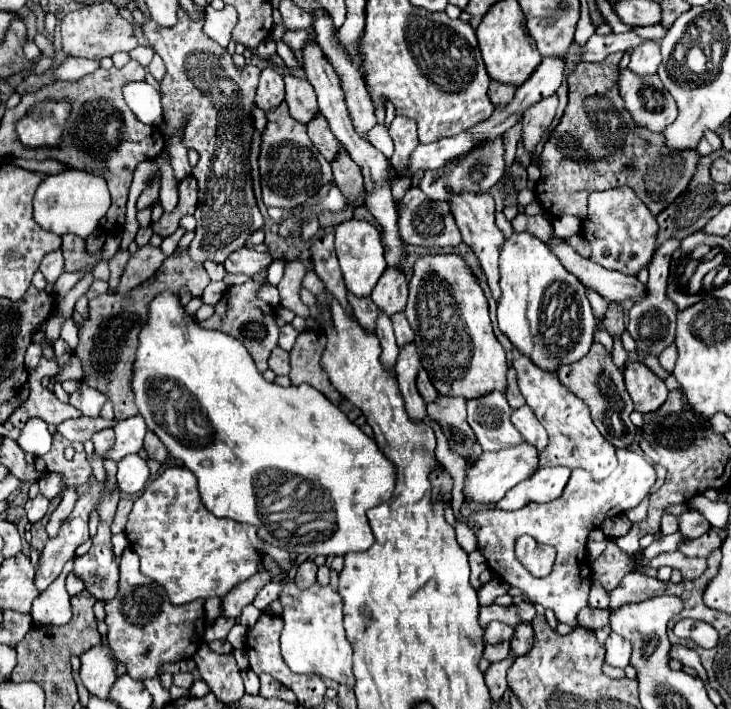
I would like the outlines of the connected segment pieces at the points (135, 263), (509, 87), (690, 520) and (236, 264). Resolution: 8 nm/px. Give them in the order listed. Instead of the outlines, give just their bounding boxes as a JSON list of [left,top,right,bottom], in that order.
[[113,244,165,294],[489,80,517,104],[679,510,709,538],[225,248,273,274]]

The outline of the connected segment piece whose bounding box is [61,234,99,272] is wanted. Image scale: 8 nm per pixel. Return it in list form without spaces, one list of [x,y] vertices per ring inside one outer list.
[[[65,234],[63,236],[61,250],[63,250],[63,256],[65,256],[65,270],[67,272],[77,272],[83,266],[95,264],[97,258],[99,258],[99,254],[87,256],[87,252],[85,252],[85,240],[79,238],[79,236],[73,236],[73,234]]]

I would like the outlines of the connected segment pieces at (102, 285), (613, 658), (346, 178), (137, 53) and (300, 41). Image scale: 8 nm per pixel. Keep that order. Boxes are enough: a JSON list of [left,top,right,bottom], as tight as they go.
[[85,280,109,300],[605,634,631,668],[331,154,363,198],[129,46,154,67],[283,30,307,50]]

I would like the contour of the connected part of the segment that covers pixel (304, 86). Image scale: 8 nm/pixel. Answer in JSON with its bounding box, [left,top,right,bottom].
[285,74,317,122]

